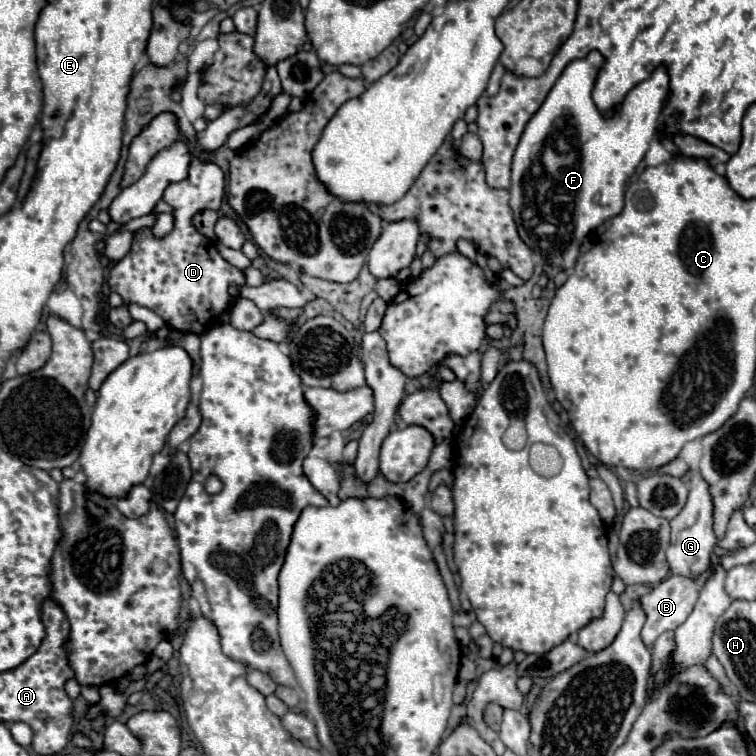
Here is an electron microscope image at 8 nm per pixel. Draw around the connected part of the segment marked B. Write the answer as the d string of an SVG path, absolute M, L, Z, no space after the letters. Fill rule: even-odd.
M708 568L696 580L694 578L682 578L682 576L668 576L658 586L654 586L648 594L638 598L638 602L640 602L640 606L642 606L644 614L646 614L646 622L644 622L644 628L642 628L642 640L644 640L644 644L648 648L654 646L656 638L662 632L676 630L688 618L688 612L692 612L692 608L696 604L696 596L700 592L700 584L704 584L704 580L708 578L708 572L712 572L712 568Z

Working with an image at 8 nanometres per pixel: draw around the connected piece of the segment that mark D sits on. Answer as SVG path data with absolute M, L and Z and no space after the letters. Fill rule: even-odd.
M192 158L190 166L188 166L188 178L168 184L168 188L164 190L164 200L172 206L172 216L174 216L174 230L172 234L164 236L164 238L156 238L152 236L150 230L136 230L134 232L134 240L132 240L132 248L128 252L128 256L124 256L118 264L114 264L110 268L108 284L114 292L118 292L124 298L124 304L128 302L136 302L144 308L154 310L158 316L164 318L164 322L168 324L168 328L176 328L180 332L194 332L194 334L202 334L204 330L212 327L220 320L220 314L224 310L228 310L232 306L232 296L228 294L228 286L232 282L236 284L244 284L244 274L230 266L220 252L216 250L214 242L208 240L206 236L202 236L194 226L192 226L192 218L196 212L200 210L218 210L224 198L224 172L220 170L218 164L214 162L202 162L200 158Z

